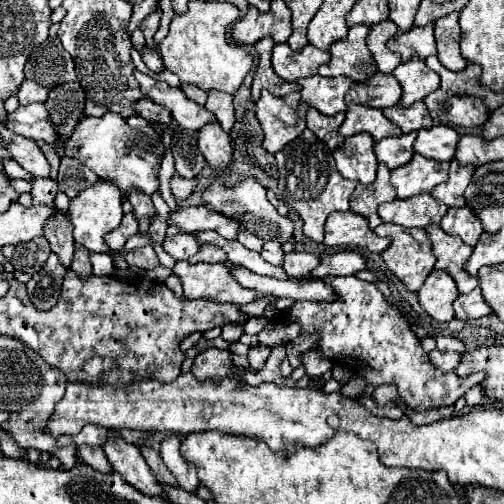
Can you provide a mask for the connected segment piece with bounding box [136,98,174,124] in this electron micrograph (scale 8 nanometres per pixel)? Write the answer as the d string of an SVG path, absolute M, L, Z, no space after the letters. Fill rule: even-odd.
M146 98L140 100L140 104L136 106L136 112L146 120L158 120L162 124L172 124L174 122L174 118L172 118L172 114L166 106L160 106L160 104L156 104L152 100L146 100Z

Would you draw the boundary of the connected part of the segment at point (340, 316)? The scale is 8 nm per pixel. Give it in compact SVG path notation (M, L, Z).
M340 276L340 278L326 278L328 284L338 294L336 302L300 302L294 304L290 310L290 318L294 322L300 322L302 334L320 334L320 346L318 350L330 358L336 360L338 364L352 364L352 370L368 380L368 384L380 386L380 384L396 384L398 386L398 396L408 404L412 410L430 410L430 408L440 408L440 406L454 406L458 398L466 394L468 388L474 388L484 382L486 372L476 372L470 376L460 378L456 372L440 372L436 366L430 362L428 352L420 346L420 340L414 336L414 332L408 328L406 318L380 294L376 284L364 282L356 276Z

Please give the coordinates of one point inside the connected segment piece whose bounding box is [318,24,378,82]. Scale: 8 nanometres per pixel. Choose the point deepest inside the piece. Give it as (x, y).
(350, 57)

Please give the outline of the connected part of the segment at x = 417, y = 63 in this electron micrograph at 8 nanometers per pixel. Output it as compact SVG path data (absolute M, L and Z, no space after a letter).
M412 56L408 62L402 62L392 74L402 84L400 102L404 106L412 106L416 100L424 100L440 86L440 76L430 70L424 60L420 60L420 56Z

